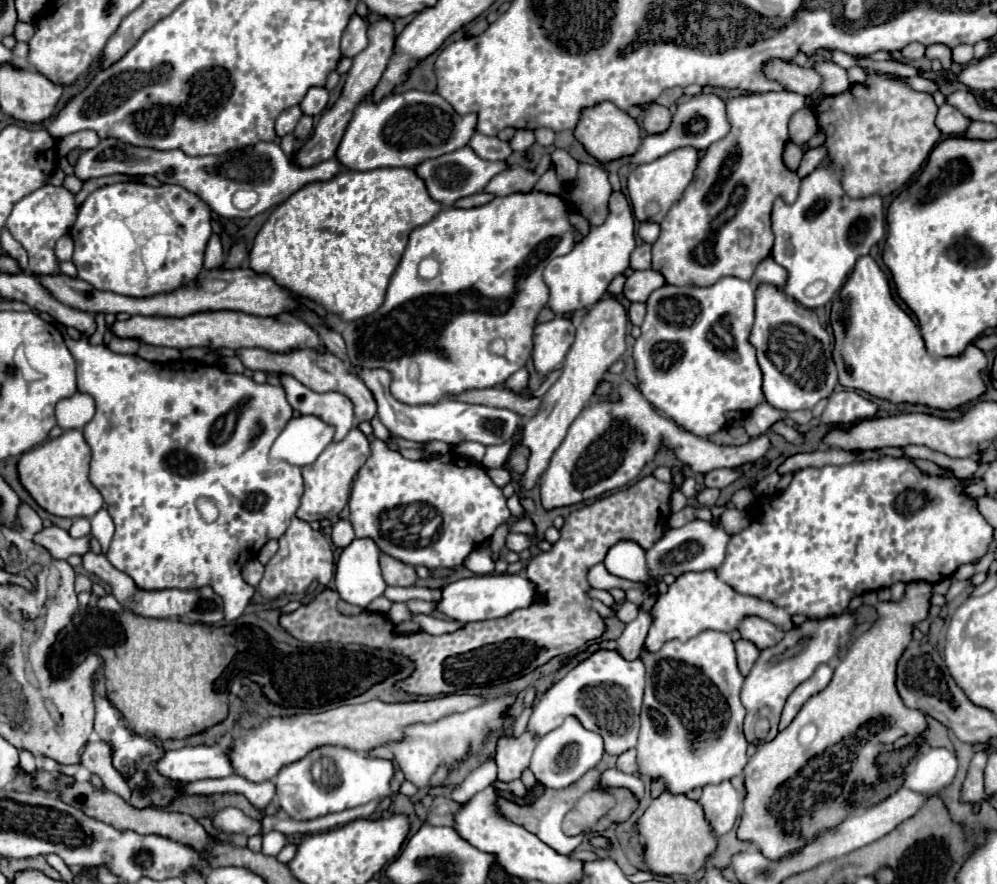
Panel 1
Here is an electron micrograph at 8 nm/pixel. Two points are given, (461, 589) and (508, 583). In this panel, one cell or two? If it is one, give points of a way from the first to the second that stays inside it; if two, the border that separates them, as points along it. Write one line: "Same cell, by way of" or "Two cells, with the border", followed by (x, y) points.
Same cell, by way of (484, 587)

